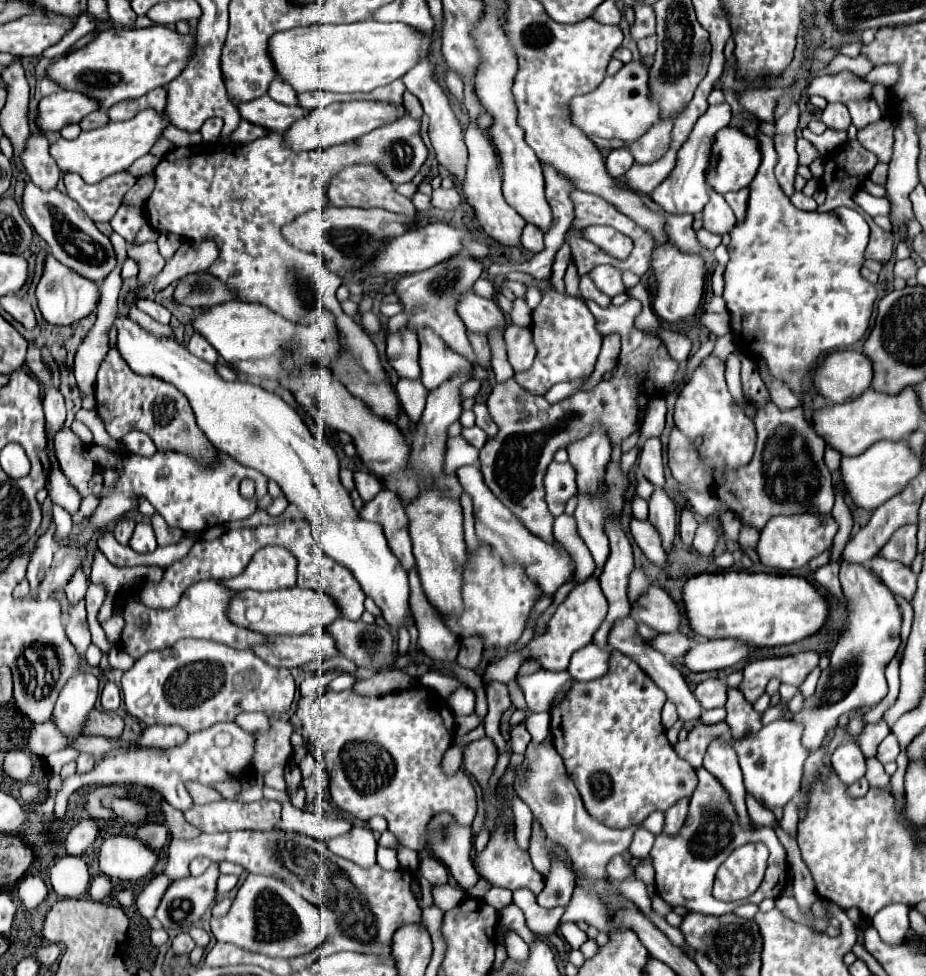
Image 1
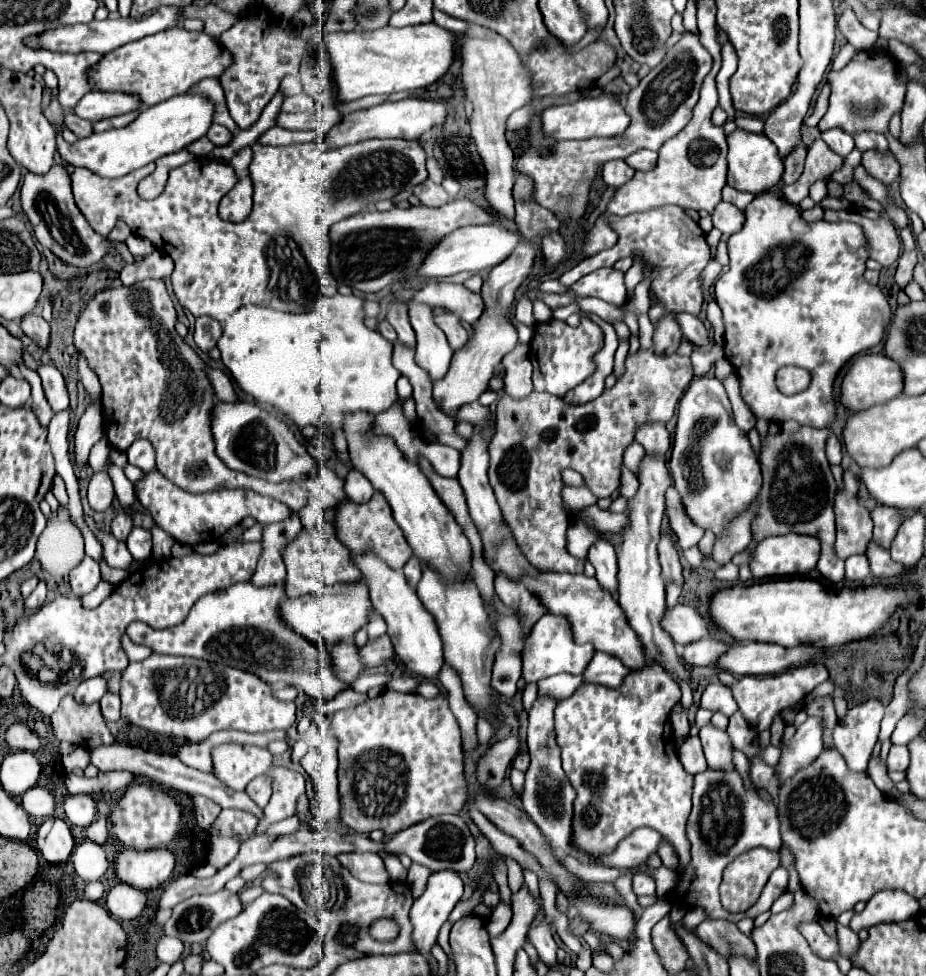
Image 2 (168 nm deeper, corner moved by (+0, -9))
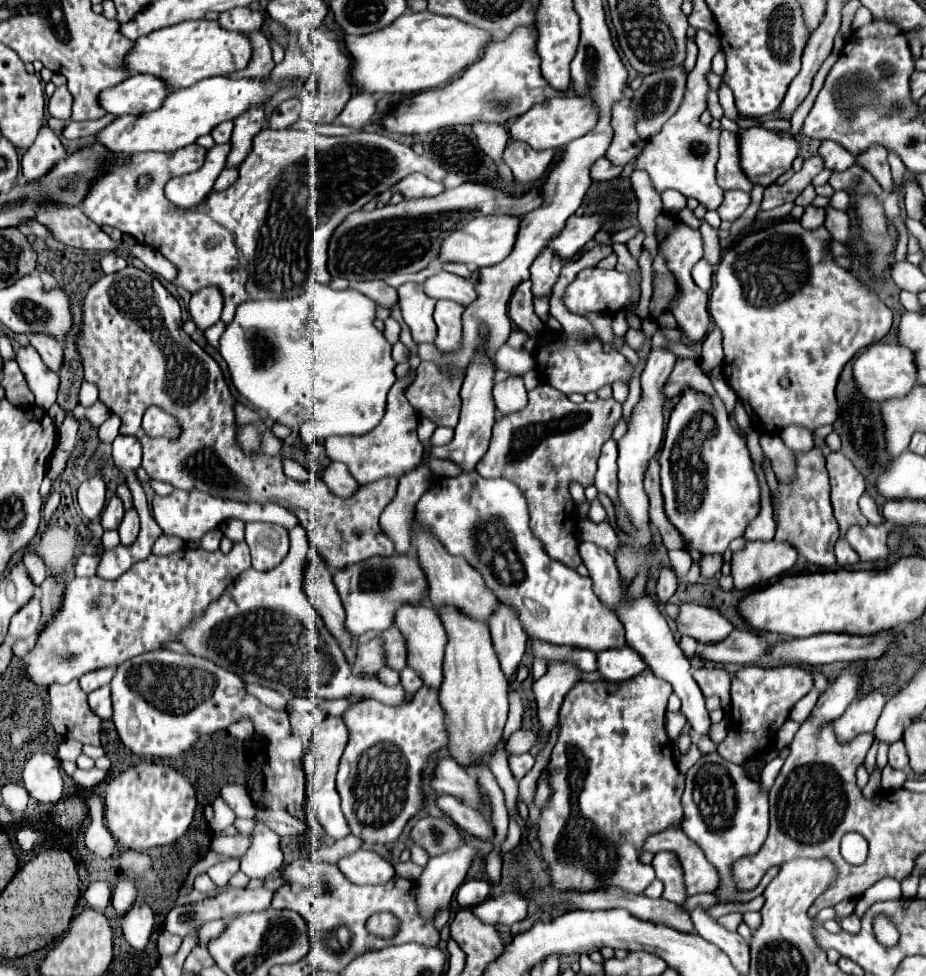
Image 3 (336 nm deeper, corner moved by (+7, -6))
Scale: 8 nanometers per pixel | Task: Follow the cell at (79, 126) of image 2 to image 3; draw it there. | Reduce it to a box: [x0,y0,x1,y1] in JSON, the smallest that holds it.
[48,85,72,121]

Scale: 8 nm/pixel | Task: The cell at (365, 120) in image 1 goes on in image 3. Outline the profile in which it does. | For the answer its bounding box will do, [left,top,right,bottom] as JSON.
[382,27,562,133]

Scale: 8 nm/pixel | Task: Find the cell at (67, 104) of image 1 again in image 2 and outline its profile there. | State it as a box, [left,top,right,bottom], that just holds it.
[69,92,141,122]

